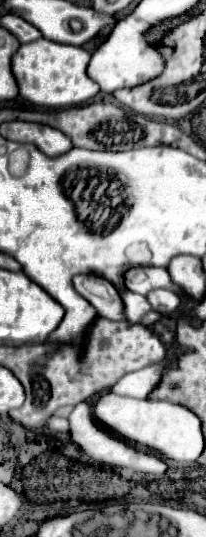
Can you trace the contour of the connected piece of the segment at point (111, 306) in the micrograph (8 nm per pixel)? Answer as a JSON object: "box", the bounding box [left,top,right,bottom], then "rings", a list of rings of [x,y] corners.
{"box":[74,273,126,321],"rings":[[[86,273],[86,275],[76,275],[74,277],[74,289],[90,301],[90,305],[96,307],[100,317],[112,319],[112,321],[126,321],[124,317],[124,305],[110,281],[106,281],[100,275]]]}

